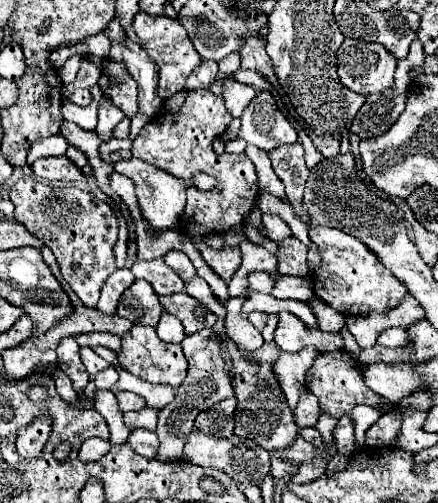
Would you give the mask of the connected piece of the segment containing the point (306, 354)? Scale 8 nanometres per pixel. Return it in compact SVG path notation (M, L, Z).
M310 345L310 347L304 347L300 353L298 351L296 353L282 351L277 364L274 364L274 374L280 377L280 387L284 389L286 401L292 407L292 411L296 407L298 393L302 389L306 389L304 375L312 367L316 355L318 355L318 349Z

